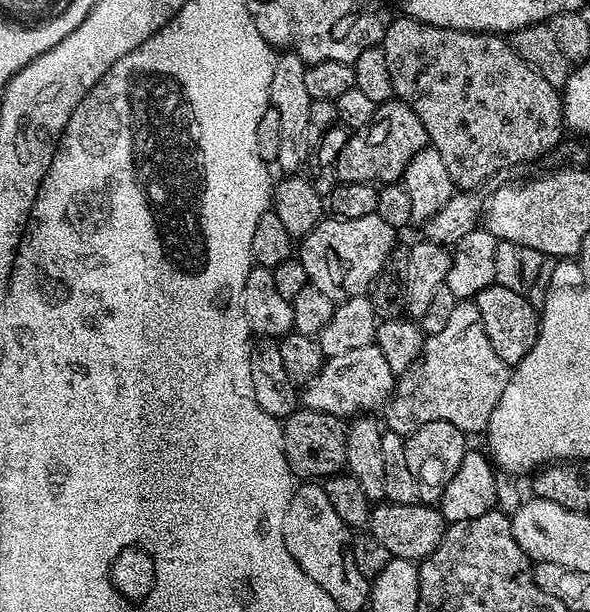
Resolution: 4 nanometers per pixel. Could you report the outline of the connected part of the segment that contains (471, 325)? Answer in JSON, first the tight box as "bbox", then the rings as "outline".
{"bbox":[386,301,509,437],"outline":[[[458,301],[450,322],[438,333],[425,338],[419,359],[397,378],[392,397],[386,404],[387,430],[407,437],[430,421],[450,421],[450,425],[462,432],[483,432],[490,421],[490,413],[494,413],[494,405],[498,405],[502,397],[502,389],[506,389],[509,374],[509,364],[504,363],[498,353],[494,353],[494,345],[490,345],[490,337],[486,337],[478,305],[475,301]]]}

